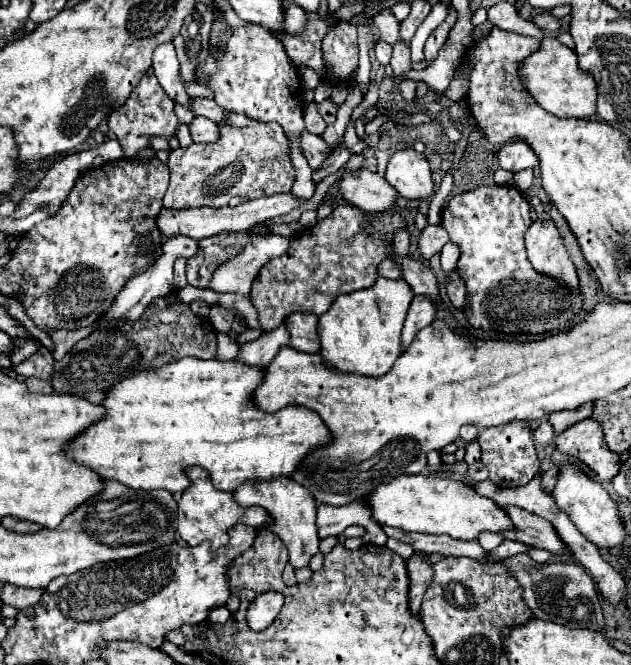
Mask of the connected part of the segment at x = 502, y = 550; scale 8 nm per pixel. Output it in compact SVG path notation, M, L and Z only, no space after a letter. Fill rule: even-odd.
M504 540L504 544L500 544L498 548L494 548L492 552L490 552L490 558L492 558L492 562L494 560L506 560L506 558L512 558L514 554L518 554L518 552L526 552L526 544L520 544L520 542L514 542L514 540Z

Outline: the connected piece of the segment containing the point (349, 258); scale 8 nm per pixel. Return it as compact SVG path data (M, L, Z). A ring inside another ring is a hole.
M342 204L314 228L302 230L302 234L292 240L288 256L280 256L272 260L272 264L266 264L252 284L250 296L258 310L262 330L268 332L280 326L292 312L310 312L320 316L336 296L368 288L378 278L376 266L386 258L384 240L392 240L394 230L404 226L406 224L398 214L376 218L360 212L356 206ZM360 220L372 220L376 232L372 236L364 234L360 230Z

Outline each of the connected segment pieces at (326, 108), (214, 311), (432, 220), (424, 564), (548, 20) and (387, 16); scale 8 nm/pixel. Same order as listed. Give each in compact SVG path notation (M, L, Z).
M324 100L322 104L318 104L318 110L320 110L320 114L322 114L322 118L324 118L324 122L332 122L332 120L336 120L336 112L338 112L338 106L332 102L332 100Z
M216 304L210 306L210 322L216 326L218 332L230 332L232 320L234 320L234 316L226 308L216 306Z
M454 170L446 172L446 176L442 178L442 184L440 188L436 190L432 202L430 202L430 210L428 210L428 224L438 224L440 222L440 212L442 212L442 206L452 190L452 182L454 182Z
M414 554L406 560L408 576L410 576L410 608L412 612L420 612L420 602L426 588L432 584L432 562L426 554Z
M548 12L534 16L534 18L532 18L532 22L534 22L540 30L544 30L546 34L556 34L556 32L558 32L558 28L560 28L560 22L558 22L554 16L550 16Z
M384 8L384 10L376 12L372 16L372 24L378 28L380 40L384 40L388 44L400 42L400 36L398 36L398 20L394 18L394 14L392 14L390 8Z

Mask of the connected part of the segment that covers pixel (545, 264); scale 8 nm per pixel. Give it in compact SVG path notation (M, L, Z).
M536 220L528 228L526 250L528 250L528 260L532 262L538 274L552 276L558 284L564 284L570 290L578 288L576 268L552 220L548 222Z

